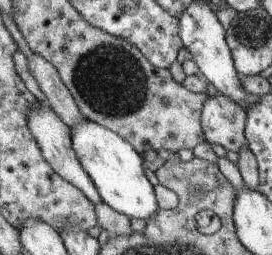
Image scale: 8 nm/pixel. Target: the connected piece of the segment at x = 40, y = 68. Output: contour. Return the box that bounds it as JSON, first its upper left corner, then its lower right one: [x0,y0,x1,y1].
[27,54,85,128]

